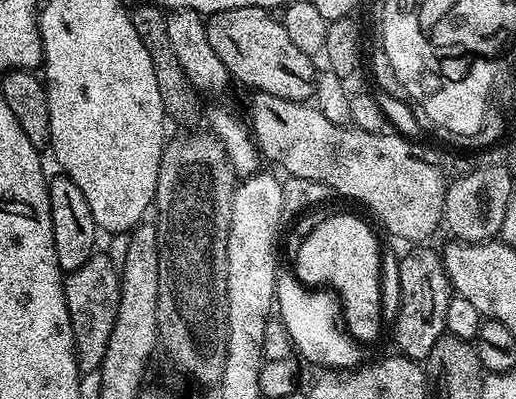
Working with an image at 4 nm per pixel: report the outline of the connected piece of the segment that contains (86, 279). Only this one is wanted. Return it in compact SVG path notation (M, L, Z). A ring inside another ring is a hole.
M92 254L85 266L66 273L63 293L69 310L69 322L75 343L75 361L80 373L97 371L103 365L105 350L109 346L109 334L113 334L113 322L119 305L120 269L107 256Z

